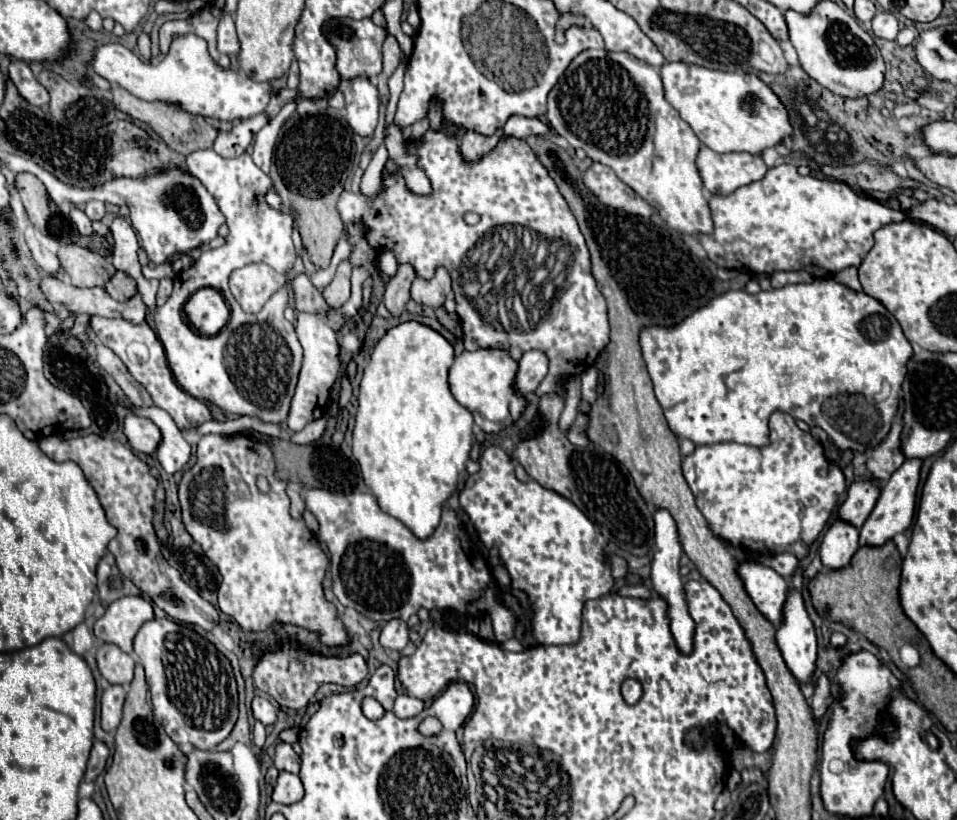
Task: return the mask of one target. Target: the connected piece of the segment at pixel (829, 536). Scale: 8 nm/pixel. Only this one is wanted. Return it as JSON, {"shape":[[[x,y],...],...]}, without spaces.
{"shape":[[[837,518],[825,532],[819,554],[825,568],[837,570],[849,564],[851,556],[859,548],[859,530],[849,522]]]}

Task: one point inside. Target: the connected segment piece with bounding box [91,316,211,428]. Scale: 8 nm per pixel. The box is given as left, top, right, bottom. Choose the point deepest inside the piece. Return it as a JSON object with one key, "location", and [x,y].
{"location":[139,347]}

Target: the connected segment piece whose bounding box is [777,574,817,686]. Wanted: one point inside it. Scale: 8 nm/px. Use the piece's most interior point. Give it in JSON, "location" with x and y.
{"location":[796,639]}

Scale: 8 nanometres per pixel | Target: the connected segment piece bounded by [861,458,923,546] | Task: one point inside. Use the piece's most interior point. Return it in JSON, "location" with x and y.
{"location":[893,513]}

